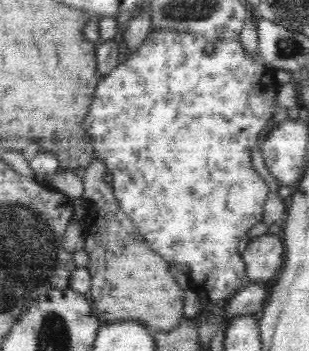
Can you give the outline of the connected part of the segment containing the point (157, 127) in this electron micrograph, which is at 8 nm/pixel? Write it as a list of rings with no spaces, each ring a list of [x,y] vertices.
[[[153,29],[145,38],[145,42],[141,44],[141,48],[131,52],[105,78],[100,78],[95,86],[89,112],[81,124],[83,132],[89,135],[88,140],[95,151],[94,158],[103,161],[107,165],[107,172],[113,176],[113,194],[121,210],[132,220],[143,241],[168,263],[173,265],[177,262],[189,266],[190,289],[197,293],[201,304],[201,311],[194,318],[197,326],[201,316],[215,314],[221,308],[225,308],[227,300],[233,298],[247,284],[247,273],[241,251],[251,228],[262,220],[264,204],[269,194],[269,187],[253,169],[251,149],[258,142],[261,130],[273,116],[273,104],[281,85],[273,78],[275,71],[275,68],[267,66],[264,58],[257,51],[245,52],[240,40],[224,40],[223,38],[217,42],[210,42],[200,34]]]

